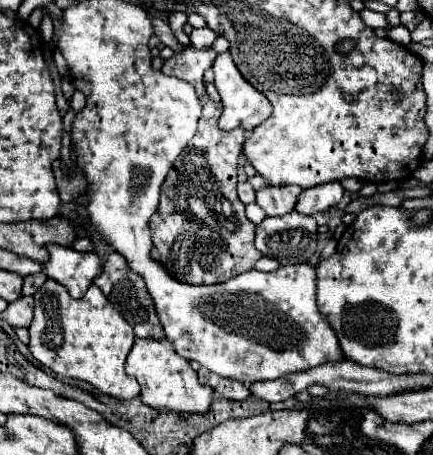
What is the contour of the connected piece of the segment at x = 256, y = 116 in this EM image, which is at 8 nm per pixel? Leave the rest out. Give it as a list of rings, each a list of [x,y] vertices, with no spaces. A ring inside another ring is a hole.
[[[229,52],[217,54],[215,62],[213,62],[213,72],[215,72],[215,88],[221,96],[223,102],[223,114],[219,118],[219,128],[221,130],[233,130],[233,128],[245,128],[245,130],[253,130],[255,126],[259,126],[261,122],[265,122],[271,116],[271,104],[265,98],[265,94],[257,92],[237,70],[235,62],[231,60]]]

